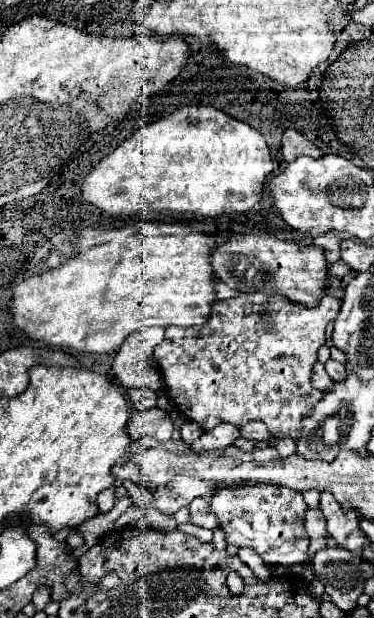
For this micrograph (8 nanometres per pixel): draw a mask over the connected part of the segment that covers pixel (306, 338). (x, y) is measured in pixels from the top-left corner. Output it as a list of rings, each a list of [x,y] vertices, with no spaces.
[[[252,292],[214,304],[210,320],[200,328],[166,328],[166,336],[156,346],[154,356],[160,364],[168,396],[188,420],[196,420],[206,432],[220,422],[240,428],[248,420],[262,420],[272,436],[288,434],[296,438],[302,428],[302,416],[322,398],[322,392],[310,384],[310,376],[316,364],[316,352],[326,342],[324,330],[328,322],[336,320],[340,304],[340,300],[324,296],[316,308],[304,308],[284,296]]]

